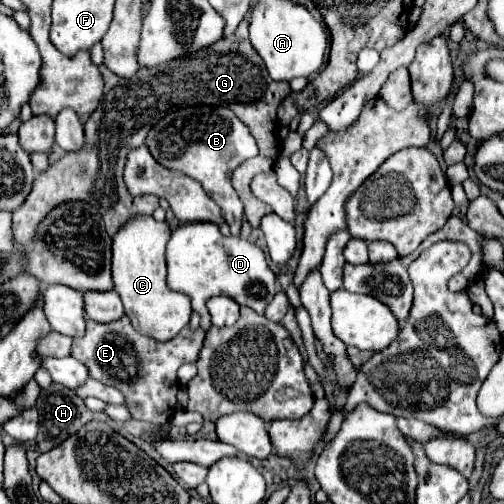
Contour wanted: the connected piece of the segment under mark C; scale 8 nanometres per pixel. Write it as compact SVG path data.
M136 214L136 216L128 218L112 238L112 284L114 284L114 290L120 294L124 312L132 320L132 326L140 334L156 338L160 342L174 338L188 324L190 312L192 312L188 296L168 290L168 286L166 286L166 256L164 256L164 252L166 252L168 238L170 238L170 226L166 222L156 222L152 216L146 216L146 214Z

